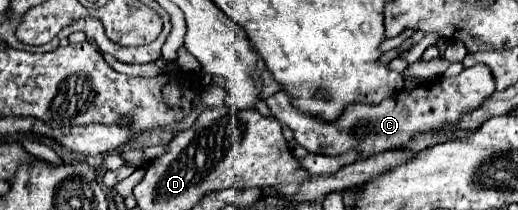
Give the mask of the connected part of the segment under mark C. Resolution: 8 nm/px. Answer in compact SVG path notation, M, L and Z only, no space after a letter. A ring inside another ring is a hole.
M474 65L472 69L464 69L458 77L450 77L430 85L424 83L410 95L402 91L396 97L390 97L388 101L382 101L380 105L352 105L352 109L348 109L348 113L344 113L344 117L340 117L340 121L334 123L324 123L320 119L306 117L304 113L292 107L288 95L284 95L282 91L270 95L266 103L274 113L274 117L292 129L296 143L302 145L306 151L338 157L344 155L348 149L358 147L360 157L366 159L370 155L396 149L408 143L418 133L436 129L444 123L456 123L462 113L476 109L492 93L494 93L492 73L488 73L488 67L484 65Z

